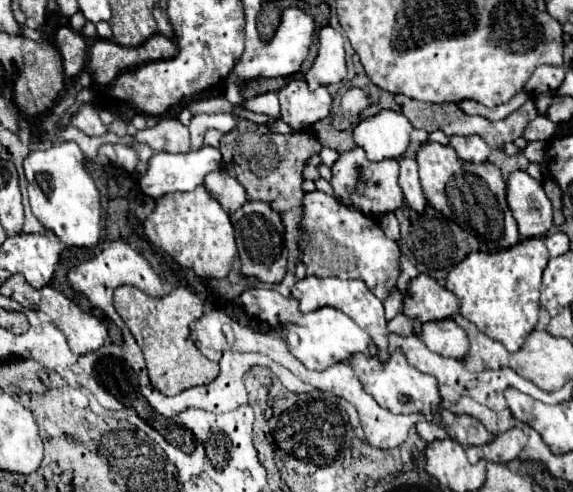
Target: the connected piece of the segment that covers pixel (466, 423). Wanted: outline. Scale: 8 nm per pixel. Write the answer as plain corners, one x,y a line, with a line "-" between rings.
449,410
438,411
440,421
448,435
461,445
482,446
492,439
492,435
477,419
468,415
452,415

